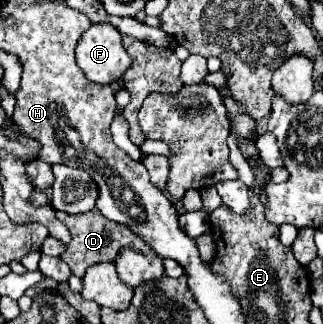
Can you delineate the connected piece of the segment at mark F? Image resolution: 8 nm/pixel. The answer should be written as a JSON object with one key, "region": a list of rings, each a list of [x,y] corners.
{"region":[[[92,24],[76,46],[76,62],[88,80],[112,84],[124,76],[132,58],[122,46],[122,34],[108,24]]]}

